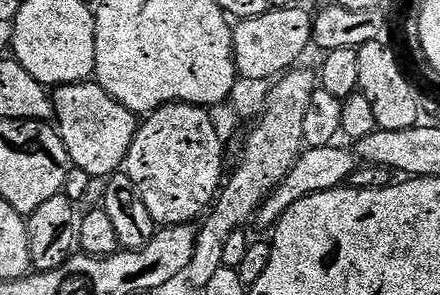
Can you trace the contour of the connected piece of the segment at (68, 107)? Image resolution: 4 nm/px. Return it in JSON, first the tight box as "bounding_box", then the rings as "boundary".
{"bounding_box":[53,81,139,178],"boundary":[[[97,81],[73,82],[71,86],[59,86],[53,91],[54,117],[58,134],[64,140],[71,163],[77,169],[88,172],[91,178],[109,178],[123,169],[128,148],[136,136],[139,119],[124,104],[120,104]]]}

